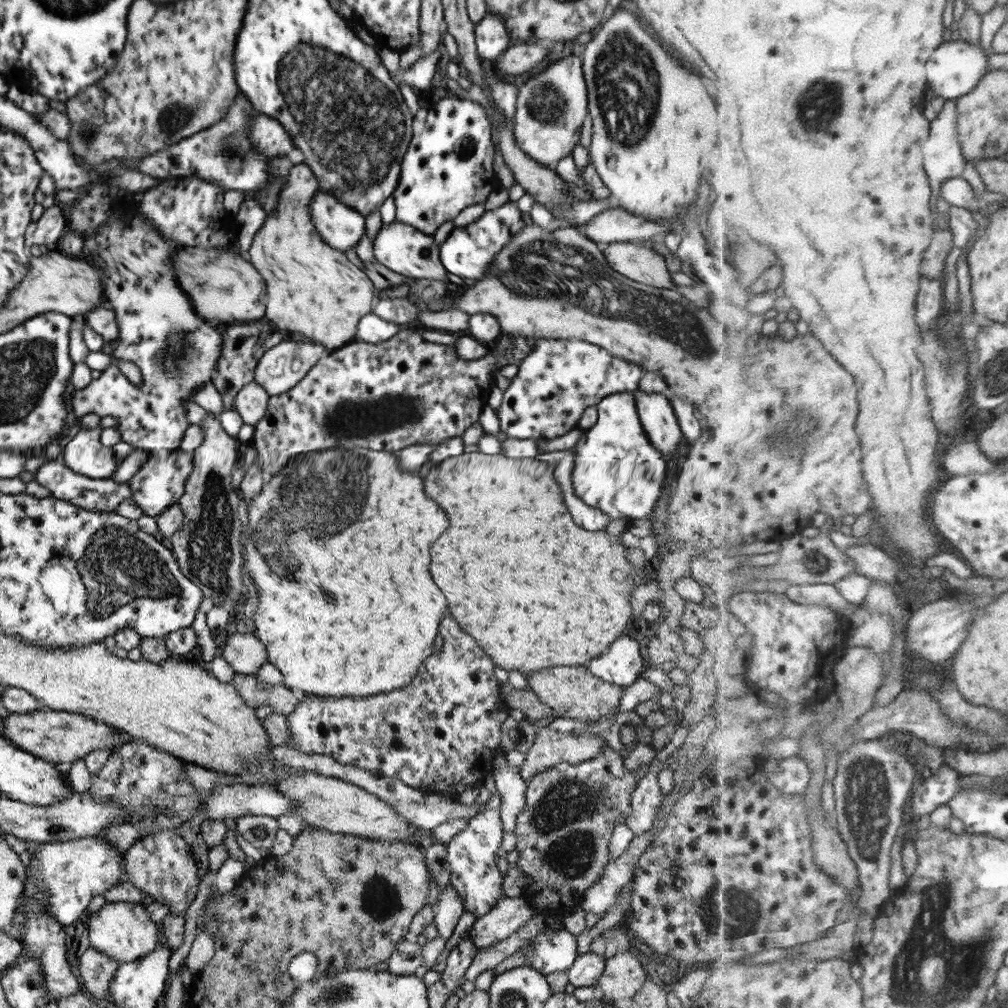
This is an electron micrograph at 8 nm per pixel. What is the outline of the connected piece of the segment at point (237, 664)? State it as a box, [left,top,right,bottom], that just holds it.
[218,630,267,674]

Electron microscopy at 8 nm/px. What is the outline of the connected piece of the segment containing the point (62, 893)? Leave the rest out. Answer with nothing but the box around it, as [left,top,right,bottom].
[7,836,123,941]

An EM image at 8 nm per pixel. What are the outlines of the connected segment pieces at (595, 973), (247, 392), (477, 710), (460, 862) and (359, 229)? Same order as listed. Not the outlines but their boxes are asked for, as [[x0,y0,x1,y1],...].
[[565,953,605,988],[234,380,270,425],[285,614,509,799],[445,792,503,918],[309,188,365,252]]

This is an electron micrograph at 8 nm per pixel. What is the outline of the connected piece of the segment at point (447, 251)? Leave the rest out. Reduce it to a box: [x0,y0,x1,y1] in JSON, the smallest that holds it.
[439,201,525,281]

